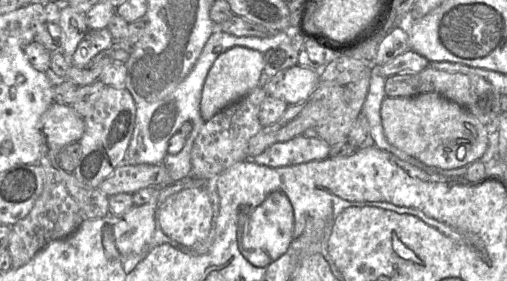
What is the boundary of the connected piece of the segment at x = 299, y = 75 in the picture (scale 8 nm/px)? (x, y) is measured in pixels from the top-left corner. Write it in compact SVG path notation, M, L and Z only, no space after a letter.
M295 65L269 78L261 88L264 88L269 96L293 105L306 100L318 85L319 71Z

